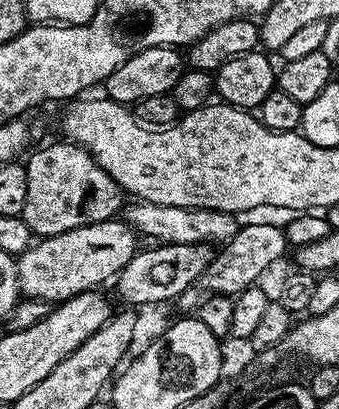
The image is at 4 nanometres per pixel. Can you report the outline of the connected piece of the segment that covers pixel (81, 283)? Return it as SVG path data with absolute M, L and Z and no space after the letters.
M123 218L107 219L94 225L82 225L66 233L43 236L39 241L23 251L16 259L18 281L21 296L29 299L41 299L50 305L64 303L83 291L95 291L103 288L103 283L120 274L120 270L135 257L138 250L138 236Z

